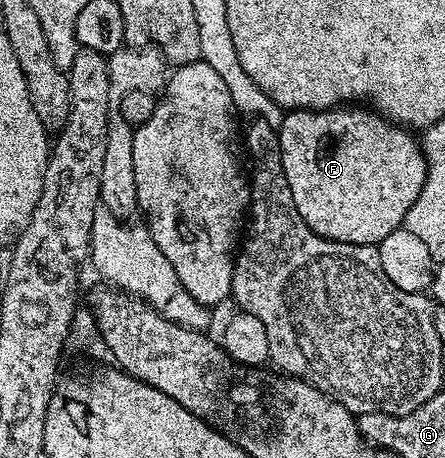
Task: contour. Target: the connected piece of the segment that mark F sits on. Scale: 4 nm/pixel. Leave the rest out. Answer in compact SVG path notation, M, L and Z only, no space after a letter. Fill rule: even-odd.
M334 108L331 110L290 110L281 122L279 133L283 172L287 176L287 184L291 184L291 196L295 196L295 208L299 208L299 216L303 216L305 223L319 236L336 242L350 242L358 248L373 248L384 238L391 236L391 232L402 229L407 212L411 204L415 204L425 179L425 156L421 152L418 139L408 129L390 124L380 114L370 112L365 108Z

